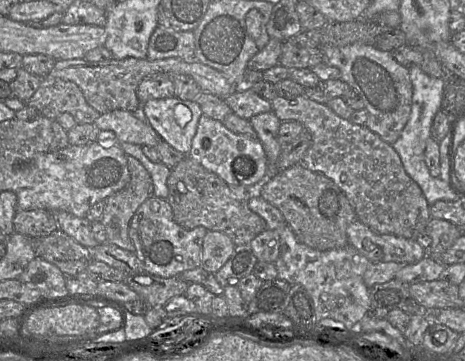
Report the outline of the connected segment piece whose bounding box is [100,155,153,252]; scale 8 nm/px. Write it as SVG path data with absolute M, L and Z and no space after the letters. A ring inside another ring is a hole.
M127 155L130 172L129 183L106 199L101 224L107 233L107 243L135 252L129 235L129 223L140 207L153 195L153 182L145 167L134 157Z

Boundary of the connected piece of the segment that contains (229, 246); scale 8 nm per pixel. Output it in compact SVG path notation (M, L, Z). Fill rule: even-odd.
M208 230L202 243L200 267L215 274L231 257L235 246L224 233Z

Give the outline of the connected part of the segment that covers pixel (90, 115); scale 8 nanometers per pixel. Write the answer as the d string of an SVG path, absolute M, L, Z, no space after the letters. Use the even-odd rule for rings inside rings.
M49 76L42 78L39 88L26 105L52 120L62 113L69 113L77 124L92 124L100 116L87 103L81 89L74 82Z

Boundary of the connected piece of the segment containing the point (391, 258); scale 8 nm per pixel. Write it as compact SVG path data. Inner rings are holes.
M356 219L347 228L348 244L371 263L398 262L414 264L428 255L415 239L392 234L377 234Z

